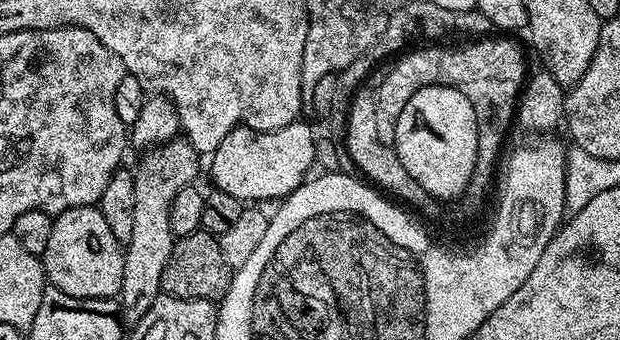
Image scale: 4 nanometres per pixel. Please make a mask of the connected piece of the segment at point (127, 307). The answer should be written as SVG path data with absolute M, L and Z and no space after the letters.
M176 137L168 143L161 143L154 148L139 163L139 168L134 168L135 184L133 185L133 237L125 244L123 252L123 276L121 277L121 289L117 296L121 304L121 315L128 324L138 323L153 305L153 301L161 294L161 273L165 269L165 261L169 261L169 253L173 249L177 238L171 229L171 206L181 189L192 186L199 175L200 152L193 149L193 145L186 137Z

